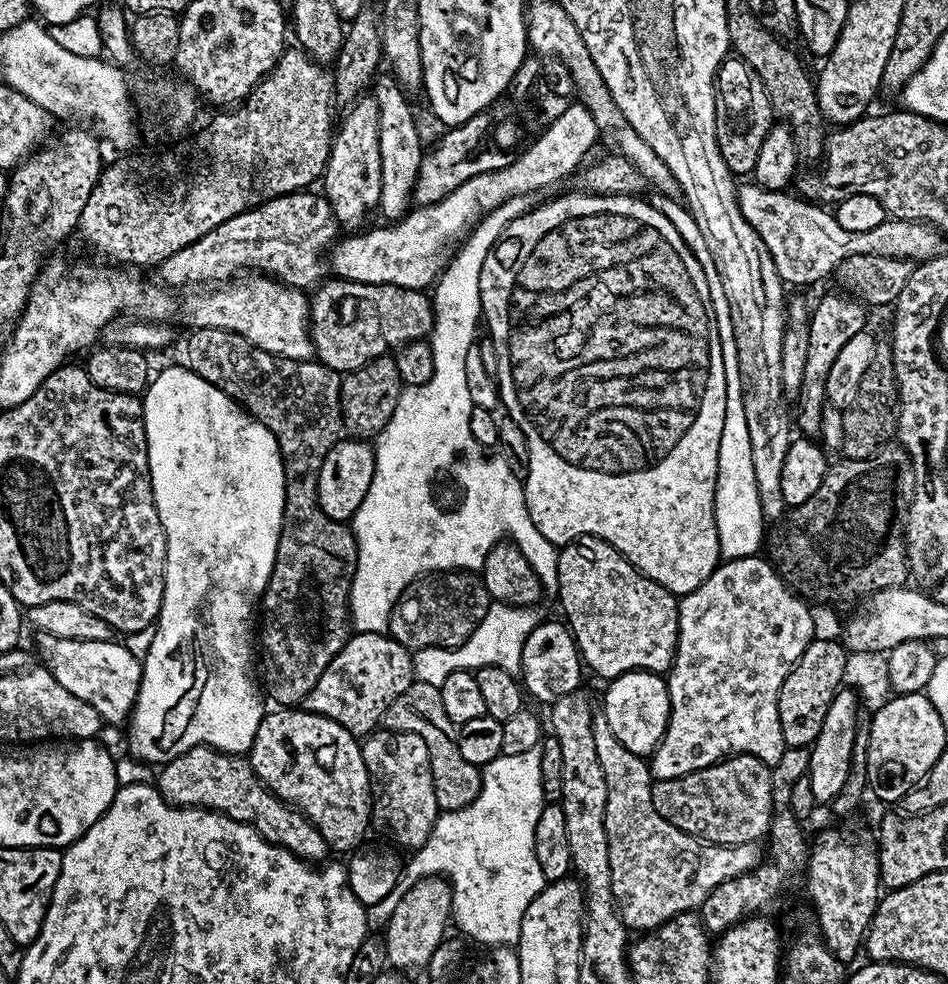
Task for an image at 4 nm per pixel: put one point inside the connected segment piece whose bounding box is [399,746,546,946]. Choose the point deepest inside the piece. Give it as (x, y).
(485, 851)

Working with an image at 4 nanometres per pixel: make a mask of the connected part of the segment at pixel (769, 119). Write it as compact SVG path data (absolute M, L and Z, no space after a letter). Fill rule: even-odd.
M725 59L716 71L716 141L726 166L734 174L755 173L758 150L774 123L772 104L755 72L745 60Z

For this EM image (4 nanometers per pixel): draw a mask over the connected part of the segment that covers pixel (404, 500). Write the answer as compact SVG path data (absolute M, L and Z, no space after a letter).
M512 196L485 213L455 249L456 257L454 252L435 281L436 293L433 291L430 296L434 313L430 333L434 375L422 386L407 386L401 391L390 422L375 437L374 478L370 482L370 490L366 490L366 498L362 498L362 506L358 506L350 521L356 536L356 573L348 595L348 610L351 627L356 632L387 633L388 620L394 615L400 596L413 580L425 574L449 570L479 573L486 562L486 554L490 554L492 547L505 538L522 550L526 562L538 574L541 587L547 593L557 593L559 549L542 536L538 526L534 526L526 506L521 477L515 476L503 456L489 454L481 444L474 442L474 434L470 434L473 407L470 390L466 390L466 354L470 354L477 343L476 327L482 324L482 262L496 244L496 239L504 233L506 225L526 210L524 202L524 196Z

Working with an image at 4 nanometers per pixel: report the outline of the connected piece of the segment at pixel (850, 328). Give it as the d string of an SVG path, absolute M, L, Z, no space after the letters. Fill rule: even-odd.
M839 291L824 296L811 309L808 317L808 345L806 346L806 374L802 378L800 394L795 401L794 428L801 437L816 438L822 430L822 414L826 407L826 382L830 366L842 354L846 342L850 342L859 332L865 331L869 309L857 297L841 294Z

